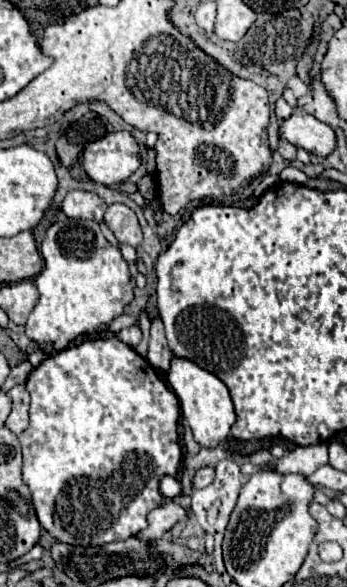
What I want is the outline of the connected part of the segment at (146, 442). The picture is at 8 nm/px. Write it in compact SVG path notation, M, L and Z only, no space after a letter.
M98 338L98 340L86 340L78 346L70 346L50 358L46 358L38 368L34 368L28 376L26 388L32 396L30 404L30 426L20 434L20 444L22 444L22 480L28 484L32 492L32 504L36 508L36 516L42 524L42 528L54 536L58 542L74 544L74 546L98 546L106 542L118 542L134 536L136 532L144 530L146 524L146 514L162 504L162 494L160 494L160 478L170 474L176 476L180 468L180 458L182 450L178 444L178 418L180 418L180 406L178 398L174 392L160 382L156 376L154 368L144 360L140 354L136 354L128 344L122 340L114 338Z

